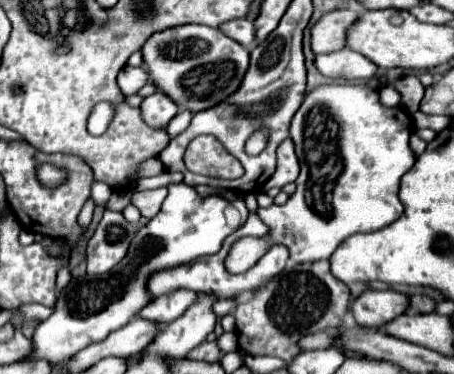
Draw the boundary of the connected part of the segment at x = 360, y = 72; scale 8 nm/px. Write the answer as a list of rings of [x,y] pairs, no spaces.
[[[350,49],[316,55],[314,65],[324,77],[332,77],[332,79],[342,77],[348,81],[372,79],[378,71],[378,67],[374,63],[370,63],[370,59],[358,55],[356,51],[350,51]]]

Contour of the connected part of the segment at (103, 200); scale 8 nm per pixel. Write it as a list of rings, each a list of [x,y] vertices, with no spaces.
[[[94,181],[90,185],[90,195],[92,195],[92,199],[94,199],[96,205],[104,207],[108,203],[108,199],[110,199],[110,193],[112,193],[112,189],[106,183],[102,183],[102,181]]]

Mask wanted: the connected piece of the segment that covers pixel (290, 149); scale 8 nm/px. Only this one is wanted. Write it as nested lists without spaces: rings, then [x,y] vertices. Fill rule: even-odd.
[[[286,139],[278,145],[278,167],[274,175],[268,179],[268,187],[284,187],[288,183],[294,183],[298,177],[298,171],[300,171],[300,165],[294,153],[294,143],[292,139]]]

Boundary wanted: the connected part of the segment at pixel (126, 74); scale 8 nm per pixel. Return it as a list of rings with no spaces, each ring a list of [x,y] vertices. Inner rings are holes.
[[[124,67],[118,73],[117,84],[124,95],[134,95],[138,93],[140,87],[144,87],[148,81],[148,75],[142,67]]]

